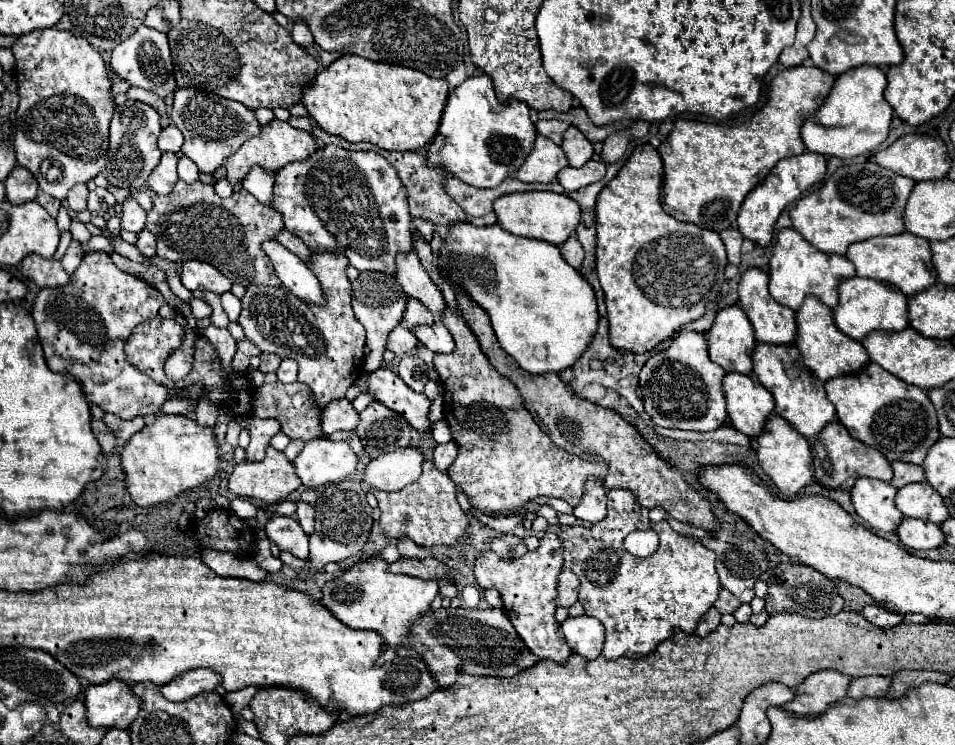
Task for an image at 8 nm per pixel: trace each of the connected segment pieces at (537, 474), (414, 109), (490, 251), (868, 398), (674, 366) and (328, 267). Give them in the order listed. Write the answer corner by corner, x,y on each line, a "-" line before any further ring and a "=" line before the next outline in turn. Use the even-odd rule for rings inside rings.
446,307
442,311
442,323
448,327
456,341
456,349
448,355
434,355
434,369
440,375
440,383
444,387
444,419
448,421
452,429
452,439
458,443
458,457
448,467
450,479
464,491
474,511
484,515
494,515
502,511
512,511
522,507
526,501
534,497
558,497
576,507
582,499
582,491
588,477
596,477
604,481
606,477
606,463
602,461
584,461
578,455
572,455
558,445
552,443
552,439
542,433
538,423
532,419
532,415
526,411
518,389
514,383
510,383
506,377
498,375
498,371
490,365
486,355
482,355
482,349
478,347
476,335
470,331
468,323
462,319
458,311
452,311
=
352,53
342,55
332,65
322,69
306,89
302,89
302,103
308,109
308,115
330,135
338,135
348,143
368,141
388,151
416,151
422,149
438,131
440,117
448,99
446,79
430,79
420,71
386,65
378,61
368,61
364,57
354,57
=
460,223
450,227
448,235
442,239
438,269
440,273
448,275
452,285
456,285
458,277
460,287
464,291
468,289
470,297
490,315
500,347
510,357
514,357
524,371
532,375
552,371
560,373
564,369
570,369
580,359
582,351
586,351
590,339
594,339
594,331
598,329
600,319
594,289
586,281
586,277
582,277
572,265
566,263
558,247
554,247
552,243
514,237
500,225
474,227
470,223
=
876,363
866,365
856,375
844,375
826,381
826,393
836,407
838,421
848,433
878,449
890,461
906,461
922,465
928,449
938,441
938,419
928,395
914,385
900,381
=
680,331
672,339
672,345
662,353
652,355
640,371
644,411
660,427
714,431
724,425
728,417
722,391
724,377
726,371
708,357
706,337
696,331
=
314,253
312,255
312,273
316,273
324,295
326,295
326,305
324,307
314,307
314,305
306,305
304,301
300,301
298,297
294,297
292,293
288,293
284,287
276,289
276,287
256,287
250,285
246,289
246,295
242,299
242,313
240,313
240,325
244,329
244,335
248,341
252,341
256,347
260,347
262,353
276,353
280,357
290,357
298,361
298,381
306,383
312,393
314,393
314,401
320,407
326,407
326,403
332,403
334,399
342,399
348,391
348,387
352,387
362,371
362,361
364,361
364,345
366,345
366,331
362,327
362,323
358,323
358,319
354,319
352,307
350,307
350,281
346,277
346,267
348,267
348,259
342,253

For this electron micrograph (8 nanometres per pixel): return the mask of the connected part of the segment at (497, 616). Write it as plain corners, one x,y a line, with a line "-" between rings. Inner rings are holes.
442,607
438,611
426,613
426,617
416,621
416,625
412,627
412,635
414,637
412,637
410,647
398,649
398,655
422,657
426,667
432,671
436,681
442,683
442,687
450,687
458,679
458,675
462,675
462,673
474,675
474,677
508,679
528,667
534,667
540,661
536,655
532,655
532,651
528,651
526,643
522,643
522,639
518,639
518,633
514,631
510,619
506,619
506,613
502,609
482,609
480,611
480,609
464,609
464,607
456,607
456,609

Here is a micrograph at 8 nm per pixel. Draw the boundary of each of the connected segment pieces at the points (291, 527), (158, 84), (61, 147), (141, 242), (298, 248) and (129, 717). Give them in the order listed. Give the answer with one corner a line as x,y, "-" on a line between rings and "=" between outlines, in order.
274,515
264,527
268,539
276,543
280,549
290,551
292,555
306,559
308,557
308,535
300,527
300,523
292,517
=
146,25
138,27
138,31
134,35
130,35
130,39
122,41
118,47
112,49
110,67
116,75
126,79
132,87
144,87
148,91
154,91
162,99
176,89
168,39
166,39
166,35
162,35
162,31
154,31
=
38,29
22,35
12,45
16,57
14,79
18,83
20,107
16,111
16,139
14,151
18,165
26,167
38,181
40,189
56,199
66,199
68,191
76,183
88,183
104,171
108,159
108,125
116,109
112,97
112,71
106,67
102,55
82,37
70,31
=
142,229
142,231
138,233
138,243
136,243
136,247
140,249
142,255
154,257
154,255
156,255
156,239
154,239
154,235
150,235
150,231
=
282,231
280,235
278,235
278,243
282,243
286,249
290,249
294,255
298,255
306,265
310,265
310,249
298,239
298,237
294,237
292,233
288,233
288,231
=
118,679
90,685
84,691
84,705
90,727
104,729
128,729
140,711
140,699

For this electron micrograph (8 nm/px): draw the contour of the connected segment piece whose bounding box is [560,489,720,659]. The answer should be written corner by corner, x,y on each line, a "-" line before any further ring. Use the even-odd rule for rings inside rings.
614,489
608,491
608,515
606,519
594,523
592,527
572,525
564,527
560,531
560,537
564,541
564,567
572,569
580,579
580,591
578,599
586,609
586,615
596,617
602,621
606,629
606,643
602,649
602,655
606,659
618,659
624,655
650,655
662,641
672,639
676,629
692,635
694,627
698,627
702,615
714,605
718,599
720,581
716,575
716,555
706,549
698,541
690,541
684,535
676,533
666,521
654,523
648,517
648,509
642,507
634,495
626,489
-
632,531
654,531
660,537
658,549
646,557
634,557
624,549
624,537

